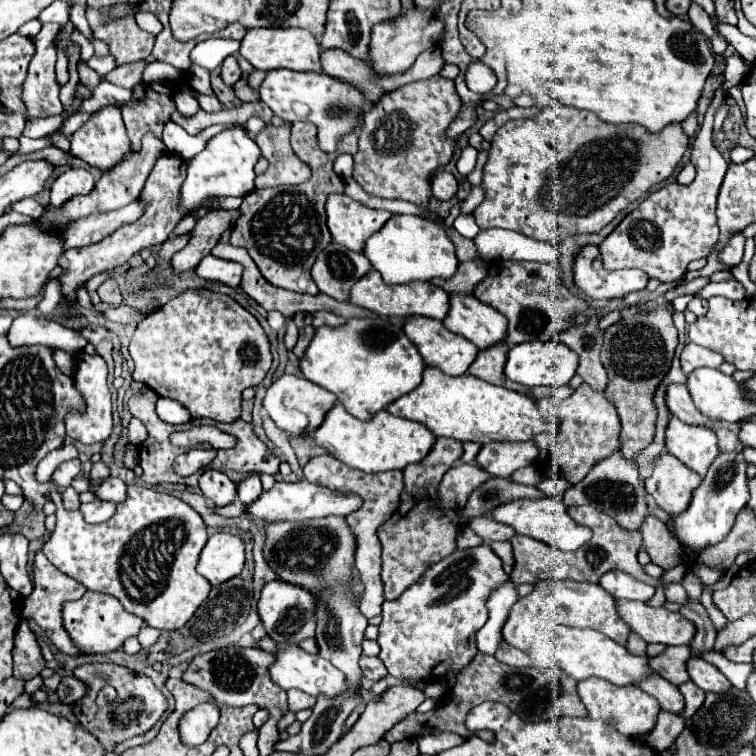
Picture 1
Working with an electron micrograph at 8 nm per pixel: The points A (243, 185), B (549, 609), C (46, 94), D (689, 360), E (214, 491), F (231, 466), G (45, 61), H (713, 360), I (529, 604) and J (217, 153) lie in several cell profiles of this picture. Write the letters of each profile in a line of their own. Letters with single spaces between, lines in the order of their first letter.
A J
B I
C G
D H
E
F

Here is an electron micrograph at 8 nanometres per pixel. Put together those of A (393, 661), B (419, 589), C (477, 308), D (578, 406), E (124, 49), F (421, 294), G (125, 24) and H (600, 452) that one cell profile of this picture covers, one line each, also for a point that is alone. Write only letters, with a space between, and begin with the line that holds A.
A B
C
D H
E G
F

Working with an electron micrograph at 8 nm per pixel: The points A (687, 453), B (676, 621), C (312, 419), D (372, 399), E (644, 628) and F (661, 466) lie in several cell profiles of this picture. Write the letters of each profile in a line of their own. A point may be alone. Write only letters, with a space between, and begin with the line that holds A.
A
B E
C
D
F

